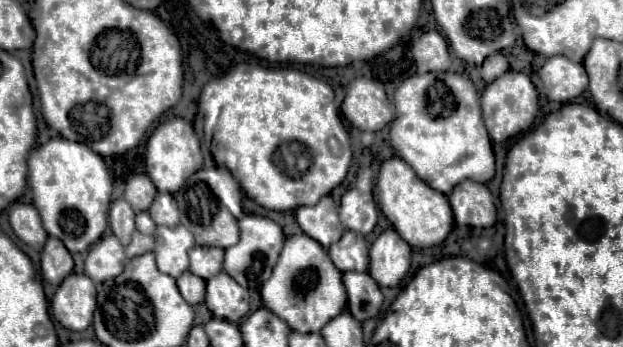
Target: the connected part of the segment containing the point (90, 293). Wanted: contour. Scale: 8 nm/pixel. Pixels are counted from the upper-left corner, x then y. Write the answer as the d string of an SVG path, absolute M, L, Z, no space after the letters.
M71 273L51 299L53 317L71 331L85 331L93 321L95 283L83 273Z

